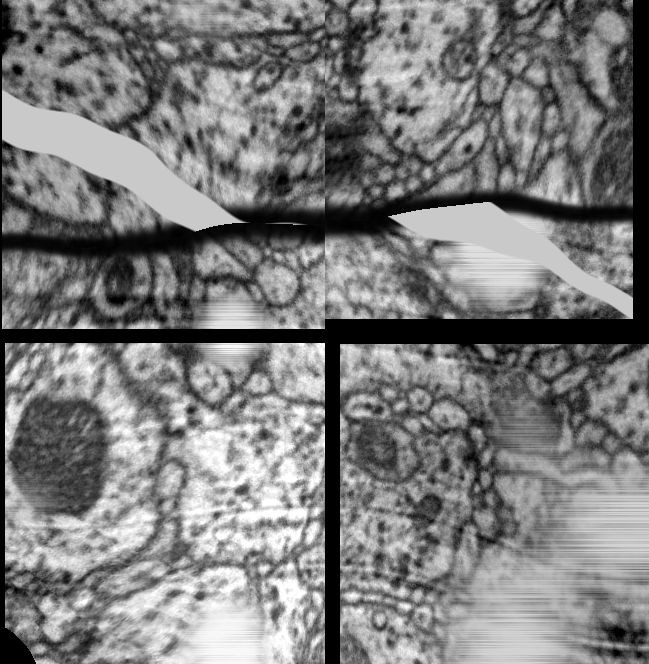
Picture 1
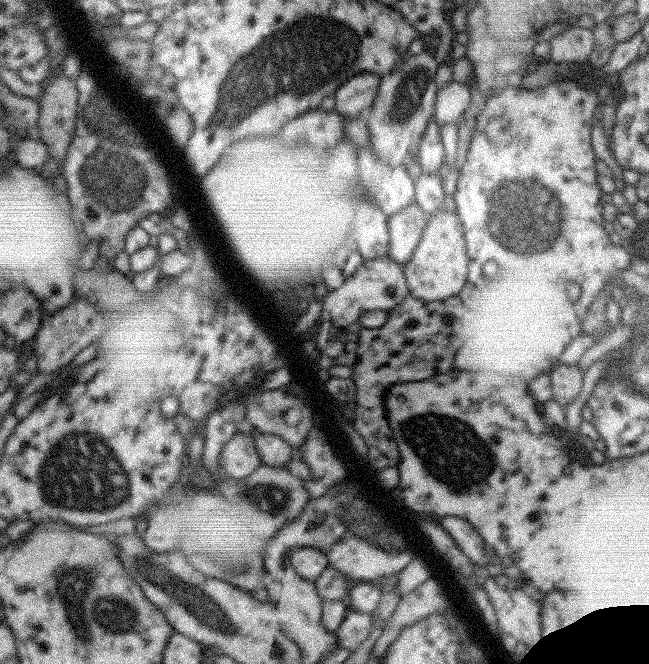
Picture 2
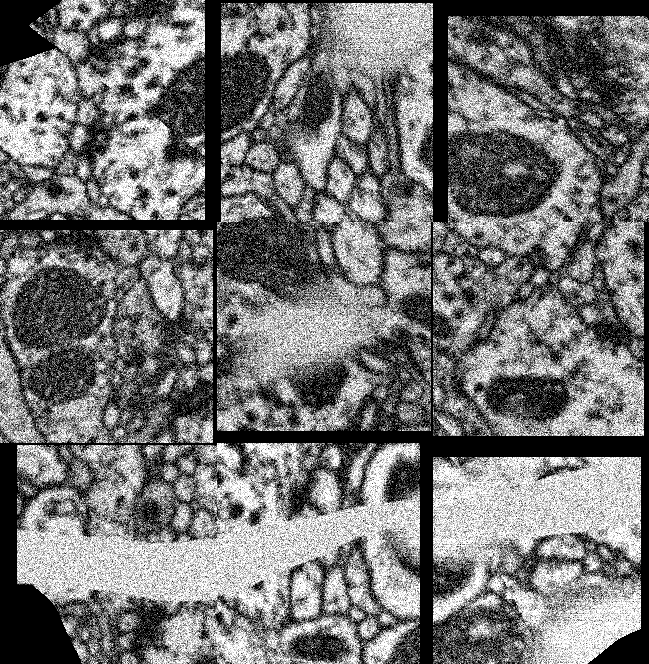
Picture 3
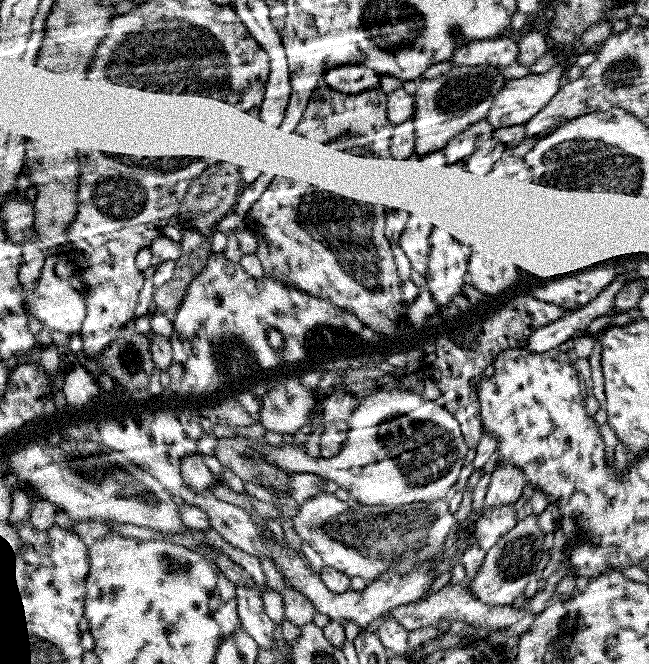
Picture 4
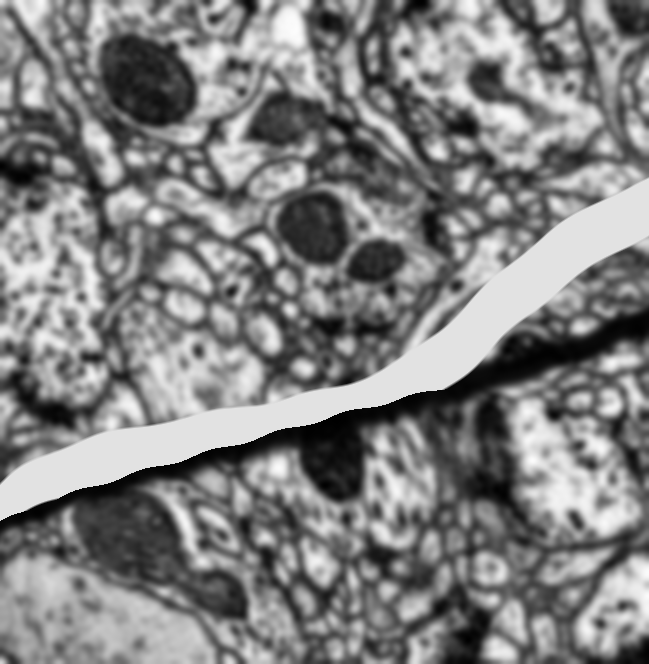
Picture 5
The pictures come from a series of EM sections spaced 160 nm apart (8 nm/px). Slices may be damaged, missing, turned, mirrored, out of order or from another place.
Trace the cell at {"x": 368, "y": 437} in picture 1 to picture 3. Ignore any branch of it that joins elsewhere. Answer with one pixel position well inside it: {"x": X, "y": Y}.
{"x": 138, "y": 324}

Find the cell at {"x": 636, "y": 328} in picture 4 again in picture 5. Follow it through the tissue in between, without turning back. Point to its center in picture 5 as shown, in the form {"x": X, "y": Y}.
{"x": 454, "y": 49}

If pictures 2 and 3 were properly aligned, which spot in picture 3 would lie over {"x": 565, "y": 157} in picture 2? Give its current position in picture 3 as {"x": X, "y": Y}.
{"x": 494, "y": 110}

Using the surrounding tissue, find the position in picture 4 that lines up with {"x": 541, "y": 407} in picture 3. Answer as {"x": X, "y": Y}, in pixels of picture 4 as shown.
{"x": 517, "y": 437}

